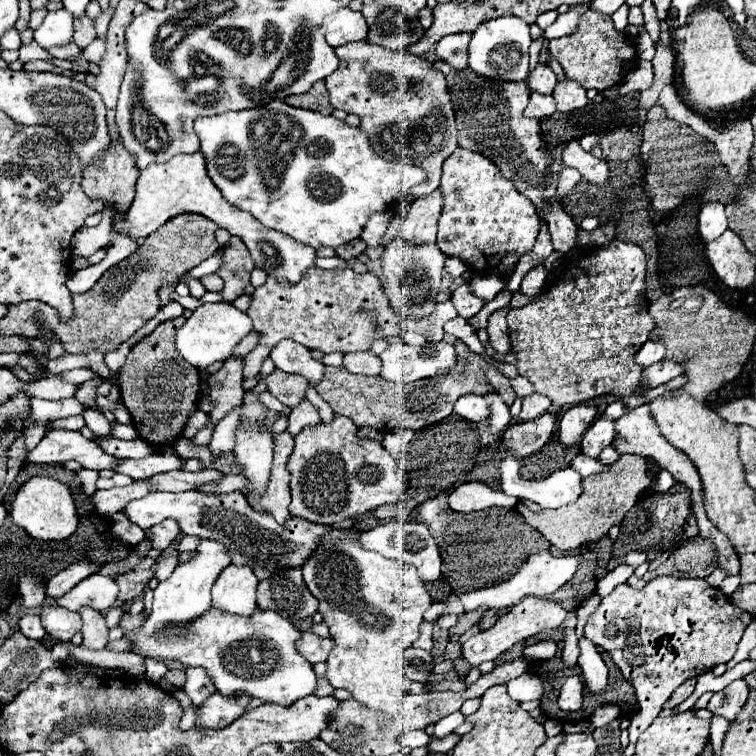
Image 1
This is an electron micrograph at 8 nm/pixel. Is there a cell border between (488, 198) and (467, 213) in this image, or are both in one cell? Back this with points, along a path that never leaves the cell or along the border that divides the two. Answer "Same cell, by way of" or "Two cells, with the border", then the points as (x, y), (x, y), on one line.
Same cell, by way of (479, 209)

